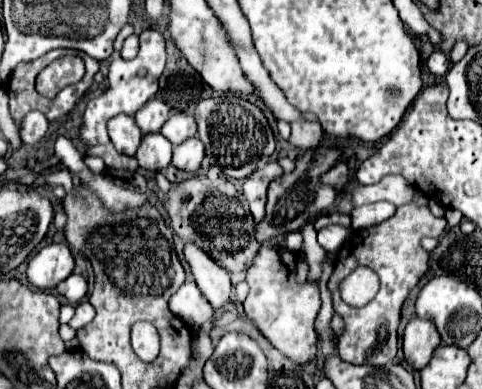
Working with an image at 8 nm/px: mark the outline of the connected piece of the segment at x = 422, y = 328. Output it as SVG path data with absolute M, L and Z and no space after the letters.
M413 318L403 332L403 352L405 360L413 370L421 370L429 364L435 348L441 344L437 328L429 320Z

